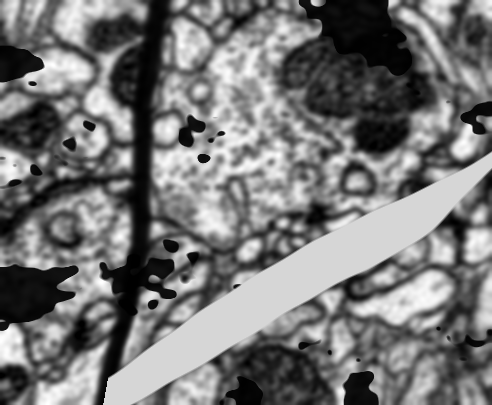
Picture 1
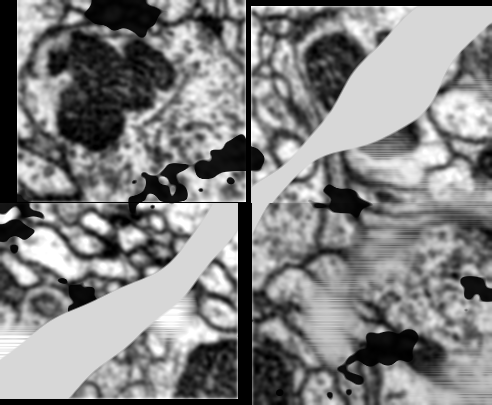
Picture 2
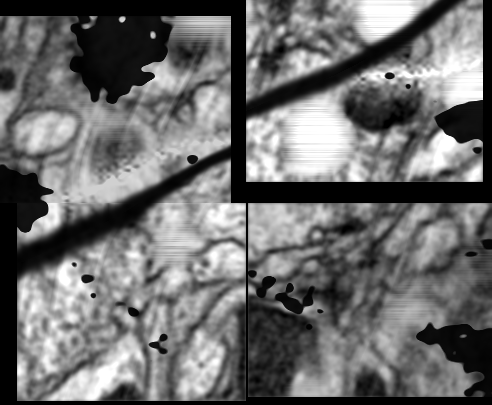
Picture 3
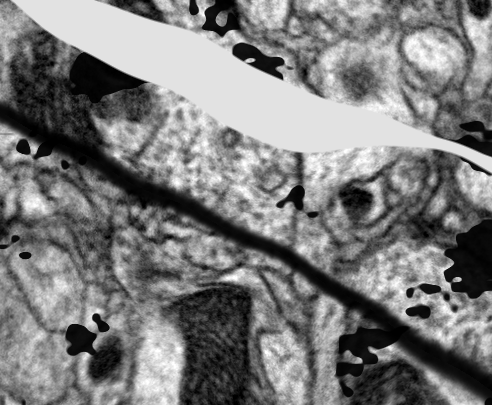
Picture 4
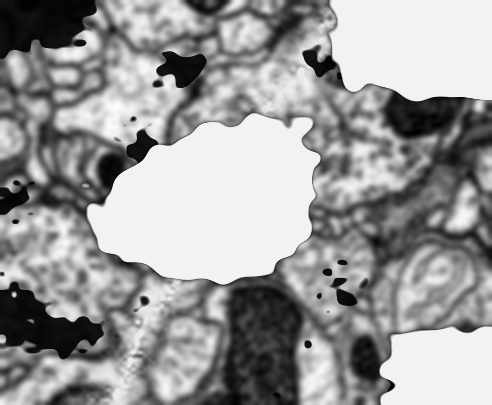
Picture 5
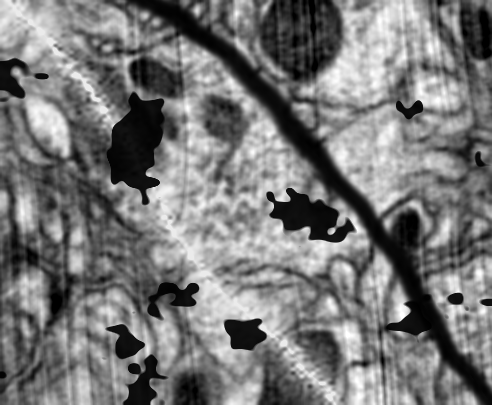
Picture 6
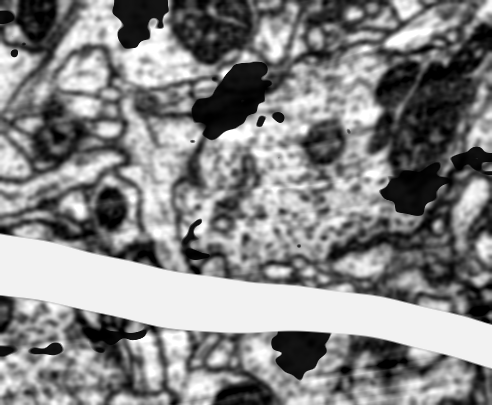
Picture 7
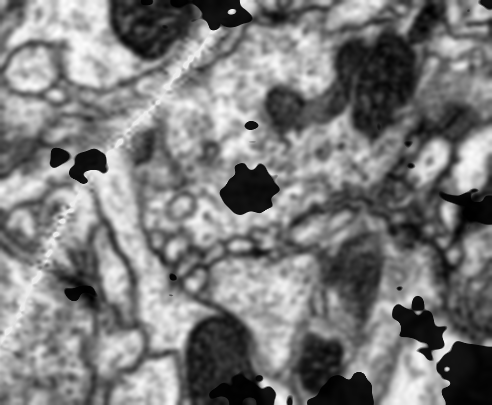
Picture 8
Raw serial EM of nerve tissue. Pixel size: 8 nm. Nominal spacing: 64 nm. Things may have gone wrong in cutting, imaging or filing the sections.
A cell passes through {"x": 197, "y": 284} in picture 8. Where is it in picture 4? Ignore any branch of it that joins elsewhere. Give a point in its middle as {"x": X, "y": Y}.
{"x": 242, "y": 277}

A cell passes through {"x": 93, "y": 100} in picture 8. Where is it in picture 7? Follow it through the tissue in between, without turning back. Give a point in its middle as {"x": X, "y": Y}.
{"x": 163, "y": 97}

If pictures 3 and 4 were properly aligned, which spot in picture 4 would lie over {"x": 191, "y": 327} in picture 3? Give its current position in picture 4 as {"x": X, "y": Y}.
{"x": 293, "y": 323}

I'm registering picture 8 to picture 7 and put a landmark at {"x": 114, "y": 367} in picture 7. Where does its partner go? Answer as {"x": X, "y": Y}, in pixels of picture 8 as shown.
{"x": 88, "y": 308}

